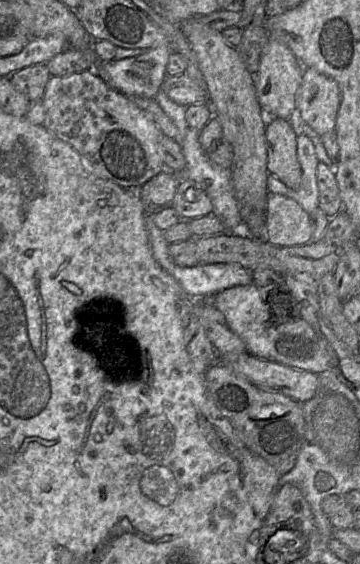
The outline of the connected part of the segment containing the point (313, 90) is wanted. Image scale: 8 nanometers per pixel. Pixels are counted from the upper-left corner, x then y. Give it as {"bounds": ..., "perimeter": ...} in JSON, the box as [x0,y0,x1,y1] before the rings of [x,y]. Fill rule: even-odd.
{"bounds":[296,67,341,136],"perimeter":[[[304,67],[296,93],[296,116],[310,125],[320,136],[335,131],[341,102],[336,81],[314,68]]]}

